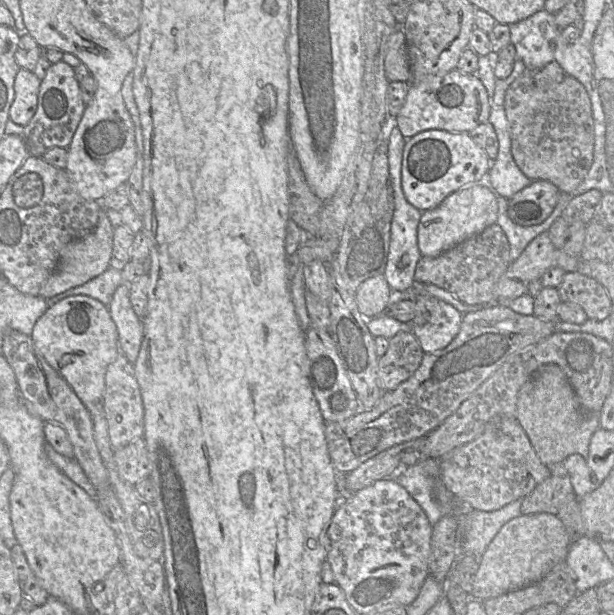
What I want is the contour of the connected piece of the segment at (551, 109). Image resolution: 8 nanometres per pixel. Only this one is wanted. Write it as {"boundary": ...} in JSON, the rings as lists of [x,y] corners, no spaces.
{"boundary":[[[525,70],[509,86],[505,94],[505,112],[510,126],[512,156],[530,180],[548,181],[556,186],[559,192],[572,193],[584,180],[593,162],[594,120],[591,100],[585,87],[569,75],[565,75],[562,82],[549,89],[539,89],[534,83],[535,72]]]}

